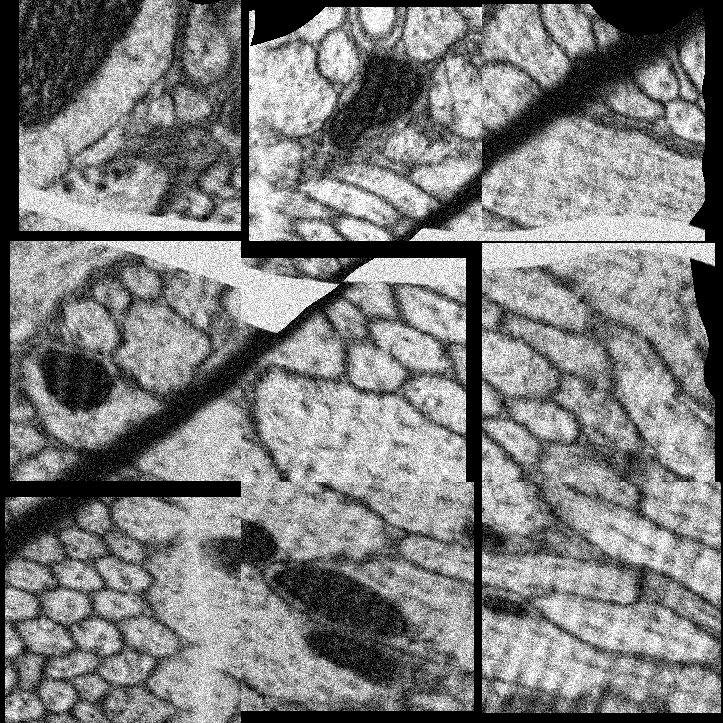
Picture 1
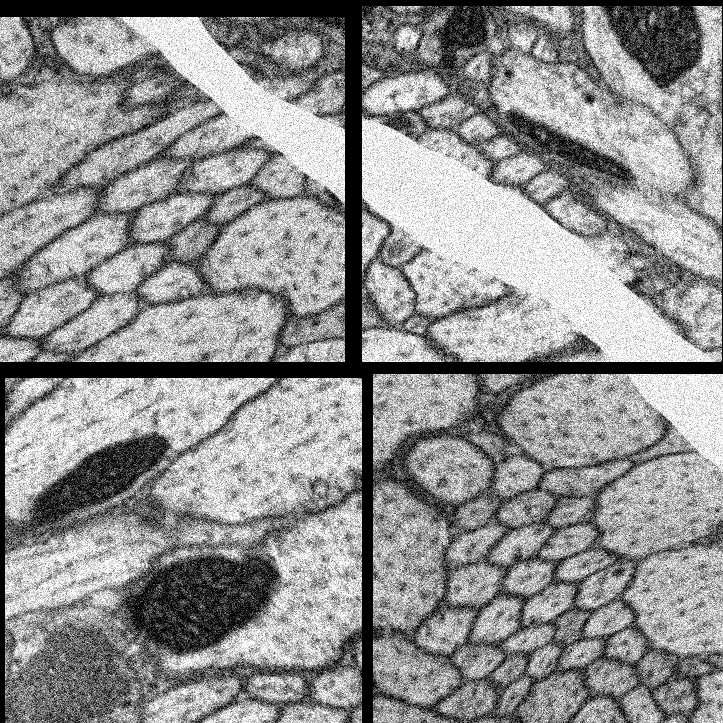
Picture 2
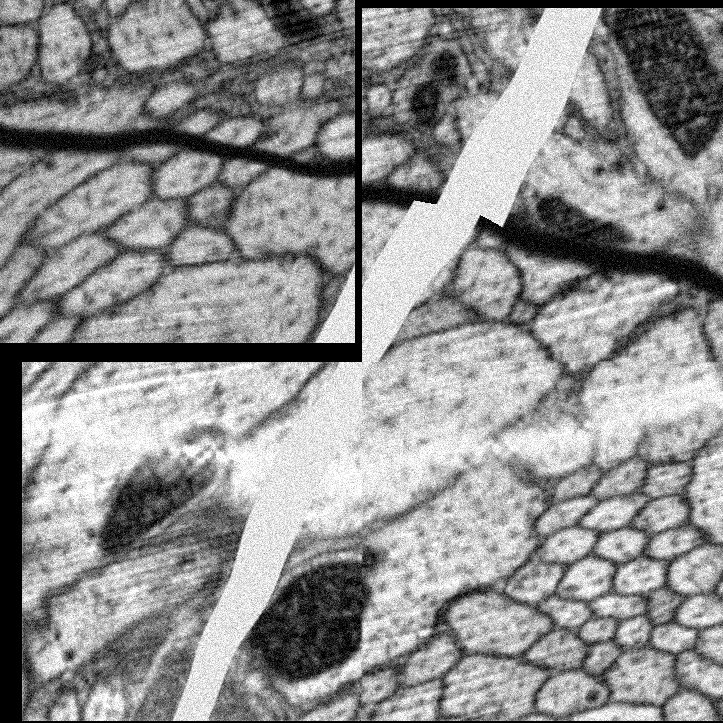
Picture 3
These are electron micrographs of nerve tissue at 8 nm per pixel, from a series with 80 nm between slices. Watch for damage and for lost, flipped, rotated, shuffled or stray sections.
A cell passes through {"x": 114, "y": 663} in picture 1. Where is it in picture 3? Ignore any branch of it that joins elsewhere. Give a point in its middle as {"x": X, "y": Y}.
{"x": 565, "y": 614}

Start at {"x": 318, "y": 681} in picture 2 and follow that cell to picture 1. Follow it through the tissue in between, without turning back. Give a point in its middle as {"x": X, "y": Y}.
{"x": 245, "y": 706}

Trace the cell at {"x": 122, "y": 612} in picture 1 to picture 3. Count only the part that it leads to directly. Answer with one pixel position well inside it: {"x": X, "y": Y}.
{"x": 566, "y": 547}

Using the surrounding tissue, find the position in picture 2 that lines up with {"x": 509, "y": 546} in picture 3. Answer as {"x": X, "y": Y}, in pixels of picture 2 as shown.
{"x": 406, "y": 587}

